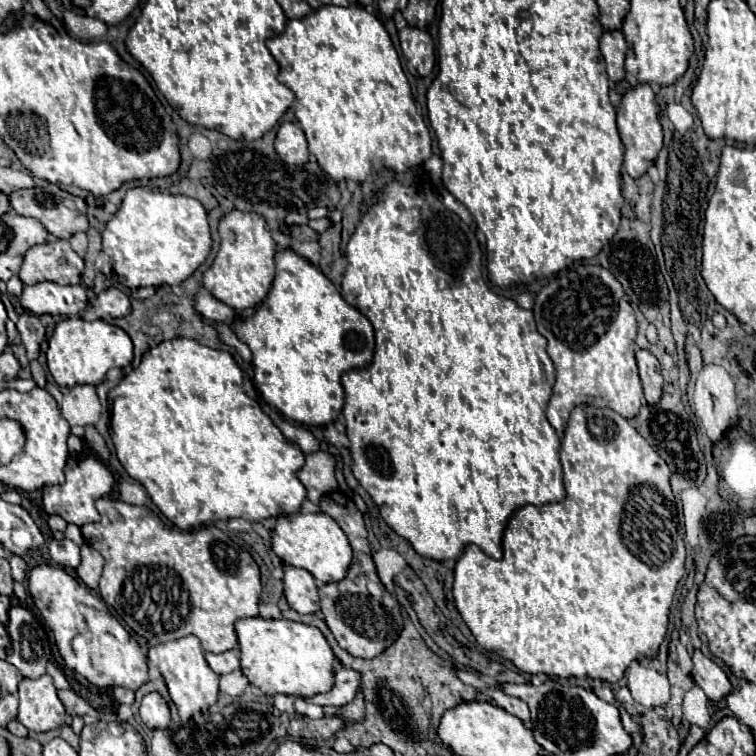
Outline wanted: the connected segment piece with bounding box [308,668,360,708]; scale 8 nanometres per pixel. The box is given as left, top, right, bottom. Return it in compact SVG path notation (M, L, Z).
M338 668L332 690L326 692L326 694L316 694L316 696L312 696L308 700L312 704L318 704L318 706L336 706L336 708L342 708L348 702L352 702L352 698L358 692L358 688L360 688L360 674L356 670Z

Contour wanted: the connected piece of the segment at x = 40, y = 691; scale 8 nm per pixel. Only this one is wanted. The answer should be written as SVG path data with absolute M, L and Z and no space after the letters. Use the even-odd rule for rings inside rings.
M48 674L40 678L24 678L18 684L20 706L18 720L34 732L48 732L64 724L64 706L56 694L56 686Z

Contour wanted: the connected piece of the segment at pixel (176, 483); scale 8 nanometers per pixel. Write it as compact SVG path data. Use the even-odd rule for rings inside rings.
M172 338L172 340L164 340L160 342L156 348L148 350L140 362L138 368L134 368L114 390L112 394L116 394L114 402L112 402L112 442L116 446L116 454L118 460L122 462L122 466L126 468L126 472L138 480L146 492L150 494L152 502L158 506L158 510L180 530L190 530L196 526L202 526L206 522L214 522L214 520L230 520L230 518L244 518L248 522L262 522L266 518L276 518L276 516L290 516L296 514L306 498L306 488L304 484L298 480L296 472L302 468L304 464L304 452L290 442L288 438L284 438L284 434L274 426L274 422L262 412L260 404L246 394L244 390L244 374L240 370L240 366L234 362L230 352L222 352L222 350L214 350L208 346L198 344L196 340L190 338Z

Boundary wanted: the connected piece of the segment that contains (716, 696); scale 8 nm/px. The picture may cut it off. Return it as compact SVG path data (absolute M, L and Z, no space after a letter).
M694 650L692 662L694 662L692 680L696 686L700 686L706 692L706 696L710 700L718 702L726 694L730 694L732 684L730 684L726 672L718 664L714 664L710 658L706 658L700 650Z

